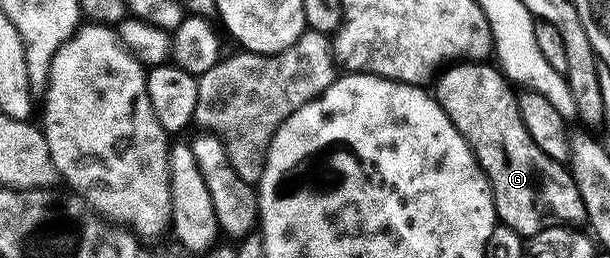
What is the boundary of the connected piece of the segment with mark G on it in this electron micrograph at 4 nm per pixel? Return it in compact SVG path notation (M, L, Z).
M458 62L447 67L437 80L438 105L466 139L490 181L494 211L501 223L507 224L519 236L529 238L542 231L542 219L565 222L570 226L585 221L584 202L580 190L576 190L569 167L544 154L544 150L532 142L532 134L528 134L520 118L515 89L510 89L513 88L511 81L493 63Z

